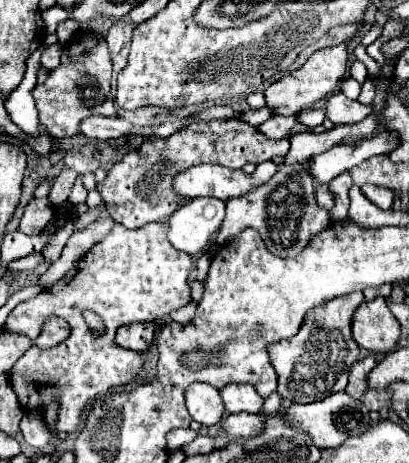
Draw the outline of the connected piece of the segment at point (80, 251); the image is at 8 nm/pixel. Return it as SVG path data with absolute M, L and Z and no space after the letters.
M103 216L103 218L95 220L91 226L87 226L85 230L75 232L69 238L69 242L67 242L63 254L59 256L59 260L55 260L49 266L49 270L39 278L39 284L43 288L47 288L47 286L55 284L57 280L61 280L93 244L97 244L97 242L101 242L101 238L105 238L105 234L113 228L113 224L115 222L113 222L111 216Z

